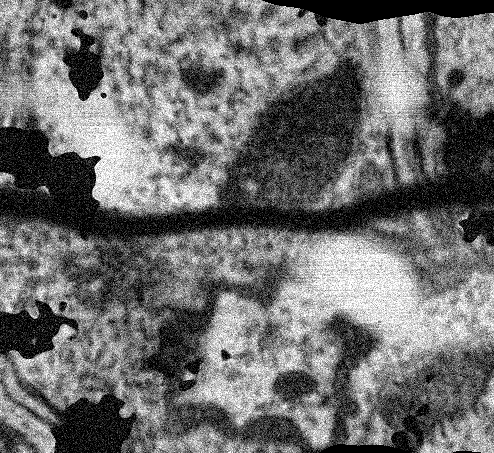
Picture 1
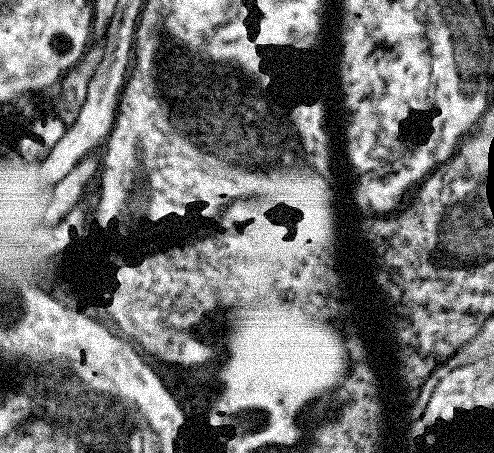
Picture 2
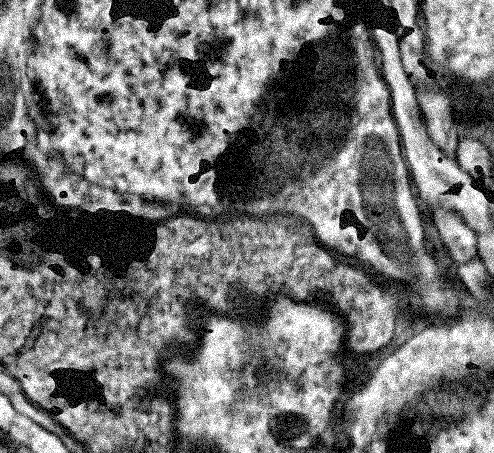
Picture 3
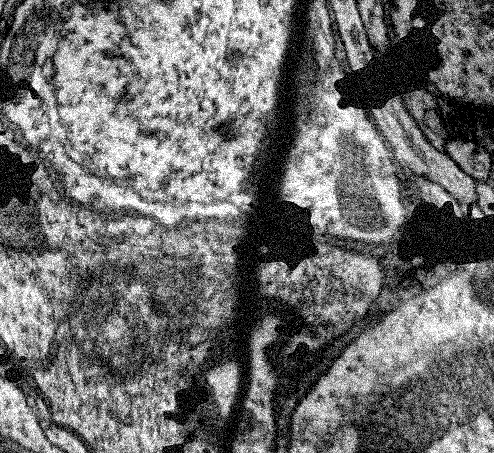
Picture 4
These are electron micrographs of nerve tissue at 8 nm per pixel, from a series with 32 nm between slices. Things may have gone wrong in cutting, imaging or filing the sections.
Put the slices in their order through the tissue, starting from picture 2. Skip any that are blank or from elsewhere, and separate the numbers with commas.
2, 4, 1, 3

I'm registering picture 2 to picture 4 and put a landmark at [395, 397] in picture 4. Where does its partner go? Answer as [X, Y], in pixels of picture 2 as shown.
[107, 402]

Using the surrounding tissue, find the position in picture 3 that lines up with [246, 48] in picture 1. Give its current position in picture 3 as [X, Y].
[252, 11]

